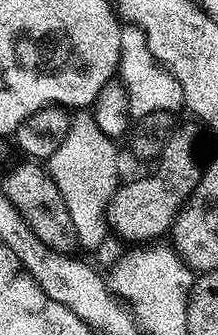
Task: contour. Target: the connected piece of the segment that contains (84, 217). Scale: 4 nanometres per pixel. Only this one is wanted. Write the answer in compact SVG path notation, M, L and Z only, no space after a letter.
M77 110L70 115L67 138L63 138L59 150L55 150L55 154L51 154L47 162L49 176L55 182L55 186L59 186L63 202L67 202L67 214L71 214L71 222L77 231L77 242L82 249L99 247L104 242L105 235L110 235L111 232L109 221L106 219L106 208L119 187L119 179L117 180L117 164L109 157L109 144L111 144L110 137L99 130L92 111Z

